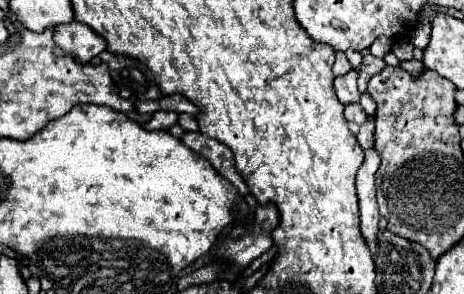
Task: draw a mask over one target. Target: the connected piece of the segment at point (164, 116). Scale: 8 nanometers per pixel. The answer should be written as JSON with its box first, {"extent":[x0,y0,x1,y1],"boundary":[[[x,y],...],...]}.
{"extent":[144,110,179,130],"boundary":[[[159,110],[153,114],[153,118],[144,125],[144,128],[147,130],[169,130],[171,126],[177,124],[177,120],[179,120],[179,116],[175,112],[161,112]]]}

